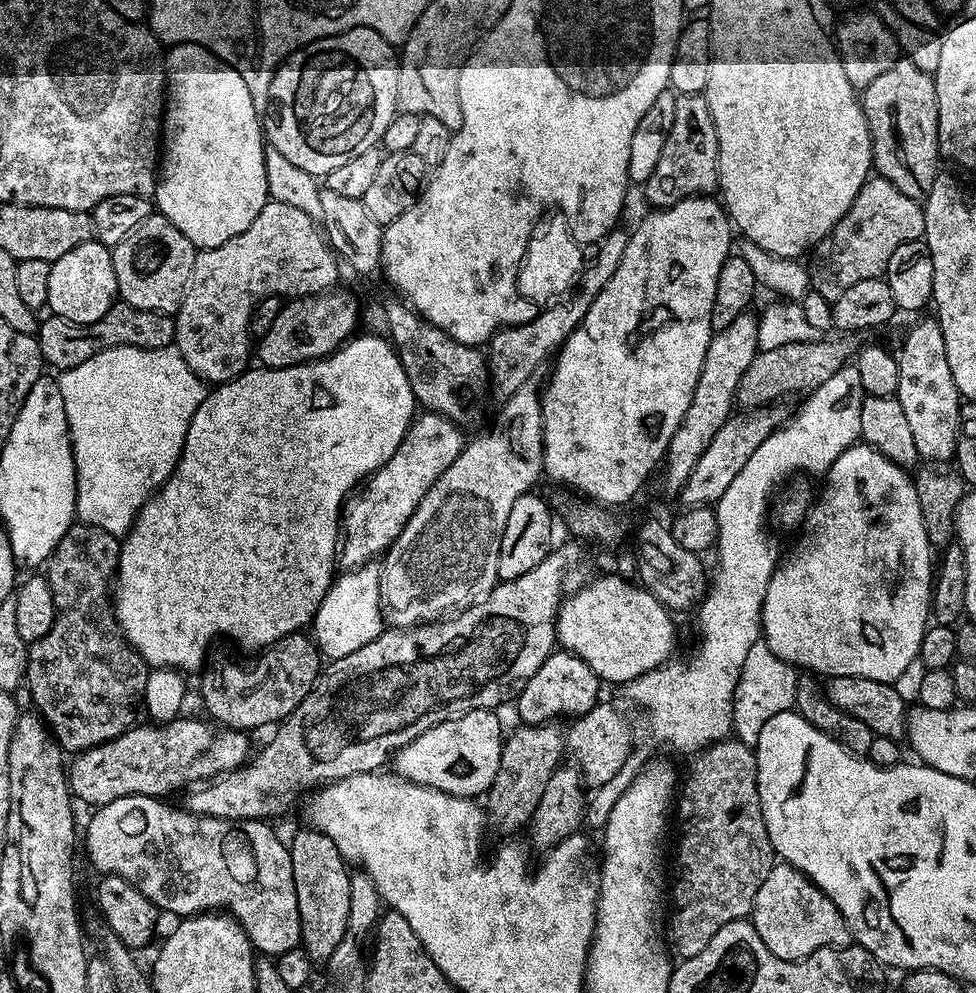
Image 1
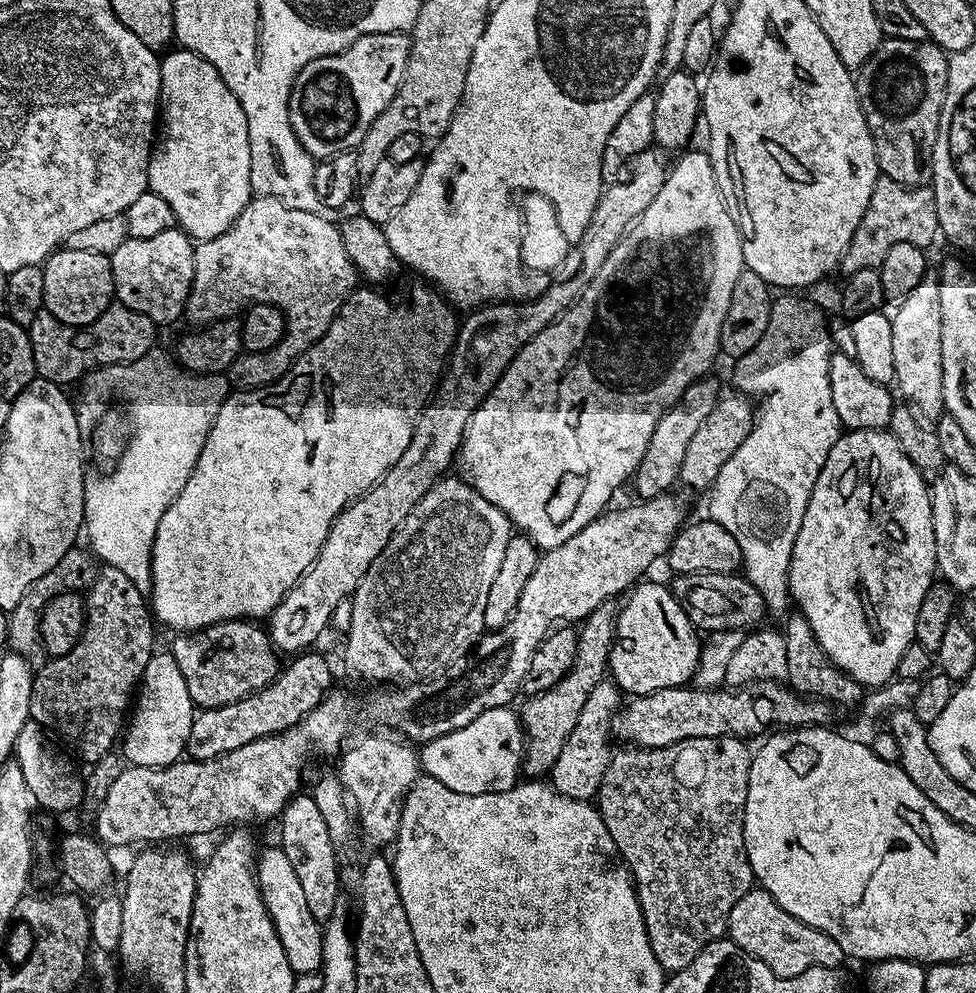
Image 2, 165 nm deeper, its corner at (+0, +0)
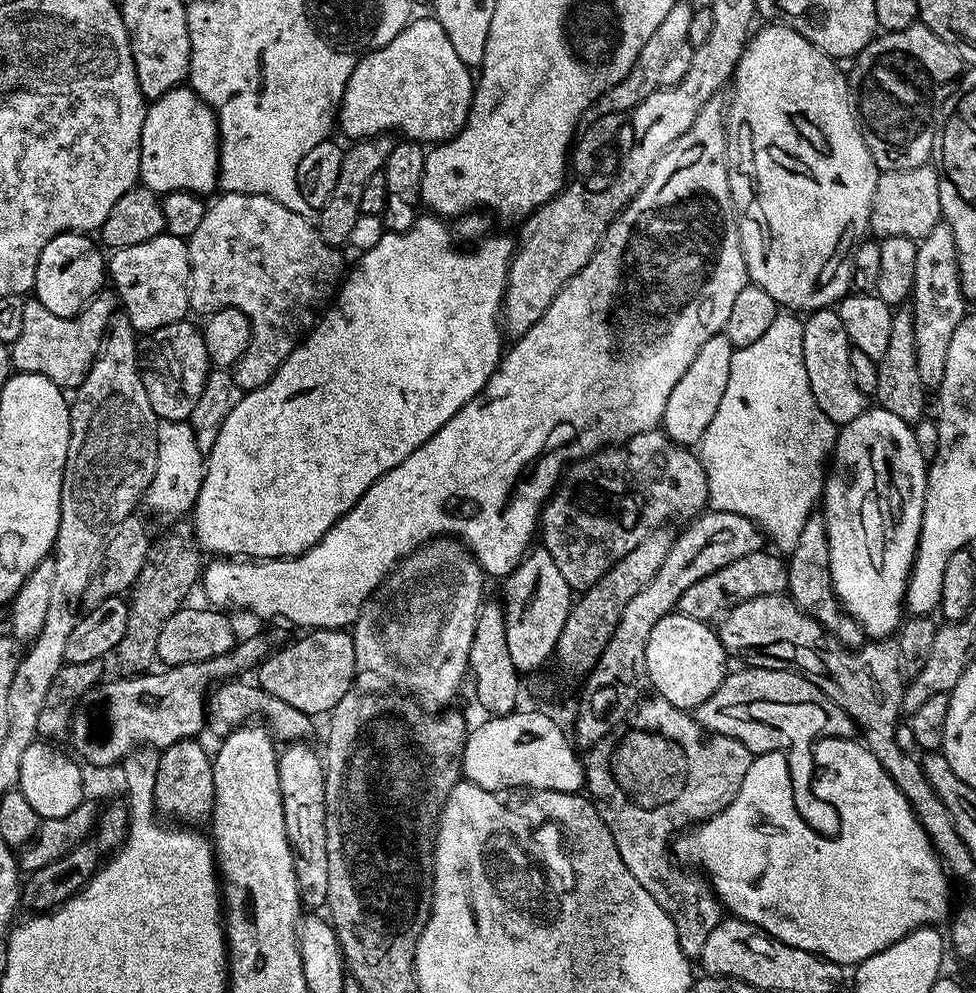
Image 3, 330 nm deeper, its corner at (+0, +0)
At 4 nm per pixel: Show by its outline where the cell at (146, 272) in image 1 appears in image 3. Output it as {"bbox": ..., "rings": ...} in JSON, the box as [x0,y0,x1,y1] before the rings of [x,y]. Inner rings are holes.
{"bbox":[106,234,189,333],"rings":[[[161,234],[138,245],[113,251],[107,257],[106,272],[123,311],[137,333],[153,332],[189,315],[188,246],[177,236]]]}

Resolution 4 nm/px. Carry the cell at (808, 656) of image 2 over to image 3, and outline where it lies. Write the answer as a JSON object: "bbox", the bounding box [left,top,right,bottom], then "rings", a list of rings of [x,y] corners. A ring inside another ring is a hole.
{"bbox":[786,514,866,646],"rings":[[[813,514],[806,518],[806,526],[802,526],[802,534],[798,534],[798,546],[794,546],[786,560],[788,570],[787,595],[791,596],[803,612],[810,614],[814,622],[818,622],[831,632],[841,644],[845,646],[859,646],[865,643],[866,637],[862,626],[854,622],[854,618],[840,605],[840,599],[830,578],[828,562],[830,552],[828,550],[828,535],[826,534],[826,522],[823,515]]]}

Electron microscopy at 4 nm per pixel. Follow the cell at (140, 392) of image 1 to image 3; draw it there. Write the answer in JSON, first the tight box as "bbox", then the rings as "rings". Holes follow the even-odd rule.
{"bbox":[143,420,205,522],"rings":[[[182,420],[159,421],[159,456],[153,480],[143,495],[143,503],[165,522],[175,522],[187,517],[196,507],[198,481],[203,477],[205,453],[200,452],[196,432],[191,423]]]}

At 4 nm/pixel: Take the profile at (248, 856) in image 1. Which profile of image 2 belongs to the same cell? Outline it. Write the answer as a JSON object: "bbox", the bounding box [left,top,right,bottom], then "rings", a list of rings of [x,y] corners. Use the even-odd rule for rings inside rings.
{"bbox":[256,846,322,974],"rings":[[[273,846],[259,853],[256,862],[256,882],[264,905],[268,907],[270,918],[274,922],[274,930],[282,942],[282,950],[286,950],[286,962],[290,962],[293,973],[310,974],[320,970],[322,962],[321,921],[310,914],[306,903],[306,894],[298,883],[298,874],[294,874],[294,866],[290,866],[290,858],[286,858],[283,848]]]}

